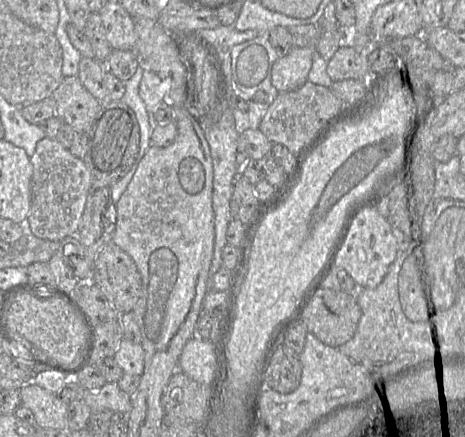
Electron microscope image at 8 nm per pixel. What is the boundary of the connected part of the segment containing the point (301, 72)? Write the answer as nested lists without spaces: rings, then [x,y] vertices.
[[[316,46],[293,47],[285,56],[278,58],[272,67],[272,85],[279,93],[300,88],[308,81]]]

